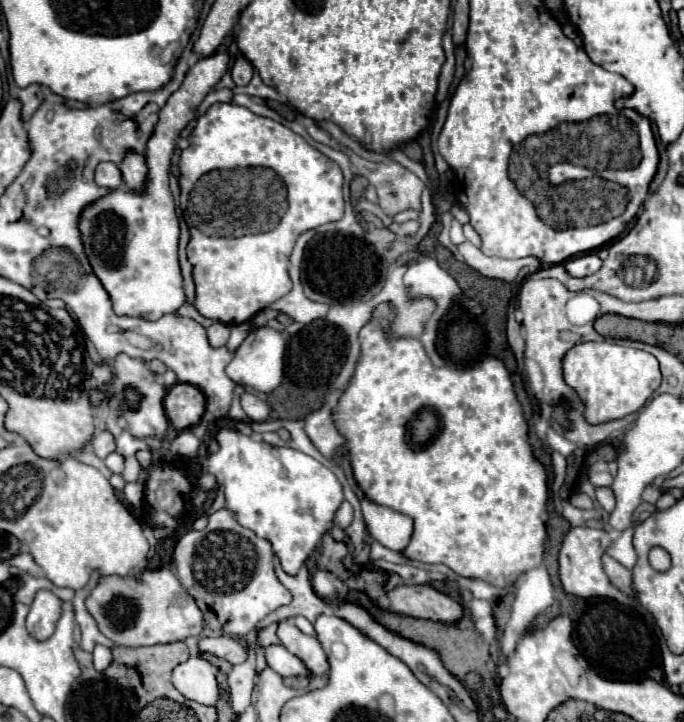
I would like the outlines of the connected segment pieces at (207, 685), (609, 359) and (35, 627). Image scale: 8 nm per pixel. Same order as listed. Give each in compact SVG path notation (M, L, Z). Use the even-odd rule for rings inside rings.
M201 655L189 657L185 663L173 669L173 685L191 701L203 705L215 705L219 697L219 685L215 679L215 667Z
M605 340L575 345L563 359L565 381L577 389L585 403L585 417L589 423L603 423L625 417L645 405L661 383L659 363L651 353L637 351L621 343Z
M41 589L33 603L31 603L31 611L27 615L27 629L31 631L31 635L39 641L51 637L51 633L55 631L55 625L61 617L61 605L63 601L51 593Z

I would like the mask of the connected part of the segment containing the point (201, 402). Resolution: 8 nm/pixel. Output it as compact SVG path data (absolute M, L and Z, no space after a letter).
M175 383L165 399L163 399L165 411L169 411L169 423L173 429L183 431L189 429L189 425L197 425L205 413L205 395L201 389L189 383Z

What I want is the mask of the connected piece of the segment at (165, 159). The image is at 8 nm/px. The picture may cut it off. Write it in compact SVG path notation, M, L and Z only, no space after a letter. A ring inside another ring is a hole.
M227 49L199 57L199 61L187 71L181 87L159 111L159 123L147 143L145 159L149 167L149 183L145 193L137 195L113 189L107 197L99 199L99 203L93 203L87 207L87 211L83 211L81 231L85 251L91 259L93 271L99 275L103 287L107 289L117 315L133 315L153 321L165 313L177 311L185 303L183 277L177 257L179 223L169 189L169 165L175 137L197 115L197 107L205 95L221 81L227 65Z

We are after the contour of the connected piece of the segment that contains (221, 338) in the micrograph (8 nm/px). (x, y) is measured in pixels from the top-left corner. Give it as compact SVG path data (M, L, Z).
M213 321L213 325L207 329L207 335L209 335L209 341L213 347L225 345L229 339L229 333L231 333L231 327L221 321Z

